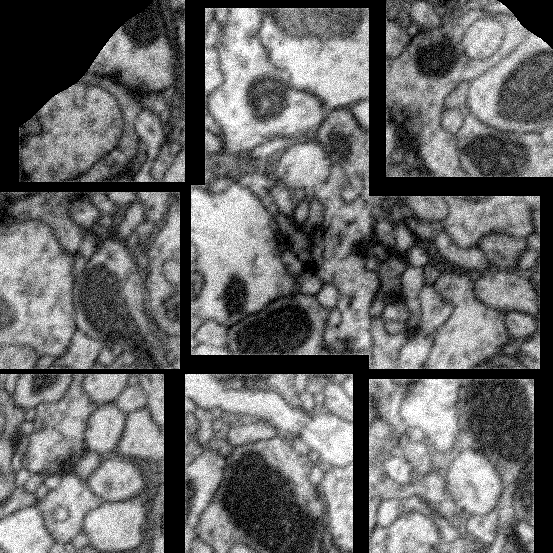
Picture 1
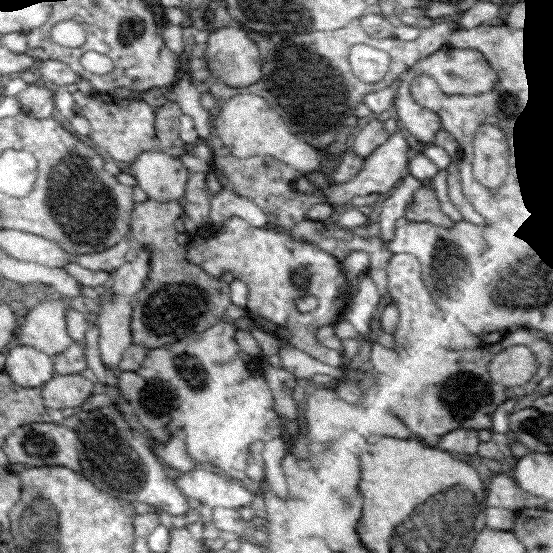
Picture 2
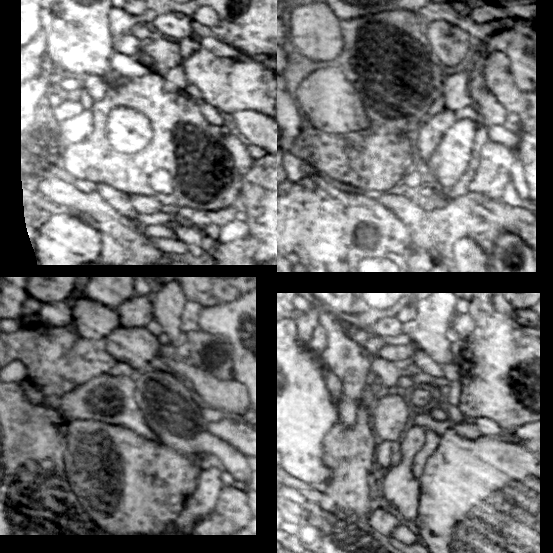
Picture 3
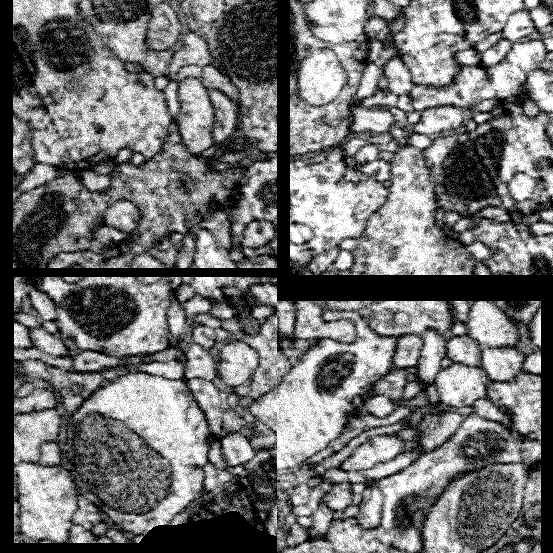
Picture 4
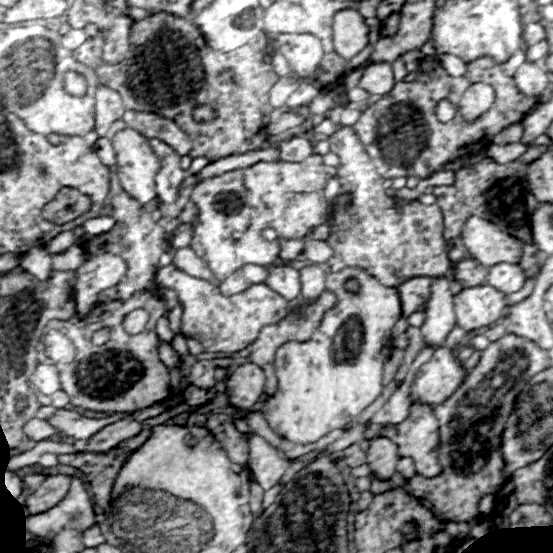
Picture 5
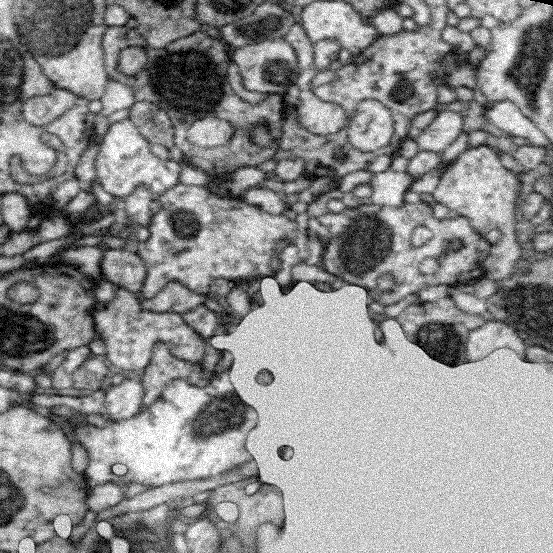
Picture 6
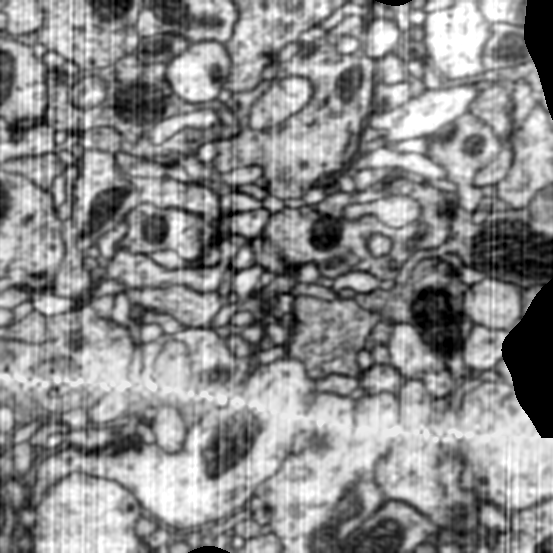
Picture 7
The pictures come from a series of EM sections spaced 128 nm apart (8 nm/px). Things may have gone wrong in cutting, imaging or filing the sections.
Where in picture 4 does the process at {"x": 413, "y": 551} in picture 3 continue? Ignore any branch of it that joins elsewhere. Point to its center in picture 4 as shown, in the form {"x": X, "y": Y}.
{"x": 214, "y": 479}

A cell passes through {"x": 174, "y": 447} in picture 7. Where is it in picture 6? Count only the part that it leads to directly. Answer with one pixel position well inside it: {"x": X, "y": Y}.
{"x": 124, "y": 402}

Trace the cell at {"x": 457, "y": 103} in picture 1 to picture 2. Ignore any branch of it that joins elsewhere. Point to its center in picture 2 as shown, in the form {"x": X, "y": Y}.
{"x": 461, "y": 339}

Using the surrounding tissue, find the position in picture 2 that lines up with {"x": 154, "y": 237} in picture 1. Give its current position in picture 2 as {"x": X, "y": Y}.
{"x": 193, "y": 462}

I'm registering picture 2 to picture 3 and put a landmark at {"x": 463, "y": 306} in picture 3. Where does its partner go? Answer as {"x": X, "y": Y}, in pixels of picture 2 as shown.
{"x": 392, "y": 309}

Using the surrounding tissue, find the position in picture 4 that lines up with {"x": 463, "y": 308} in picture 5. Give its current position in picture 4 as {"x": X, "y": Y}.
{"x": 445, "y": 387}

